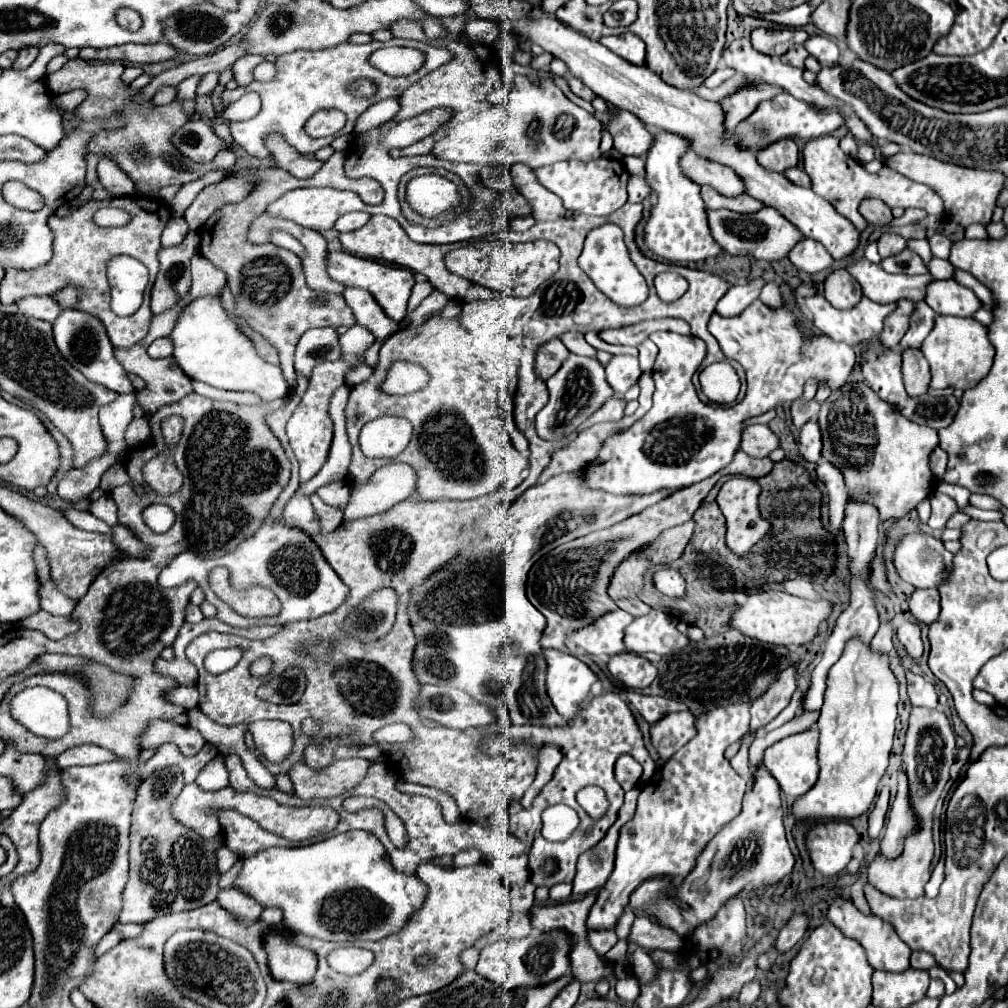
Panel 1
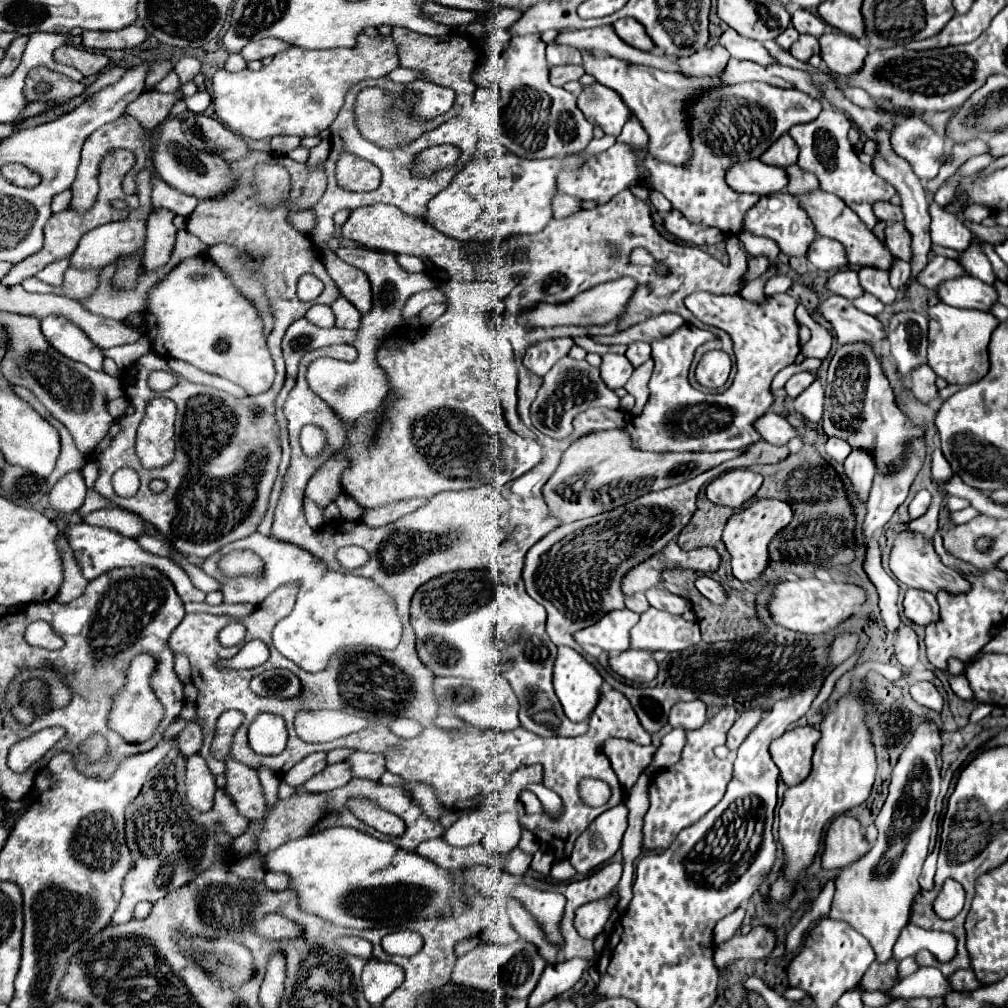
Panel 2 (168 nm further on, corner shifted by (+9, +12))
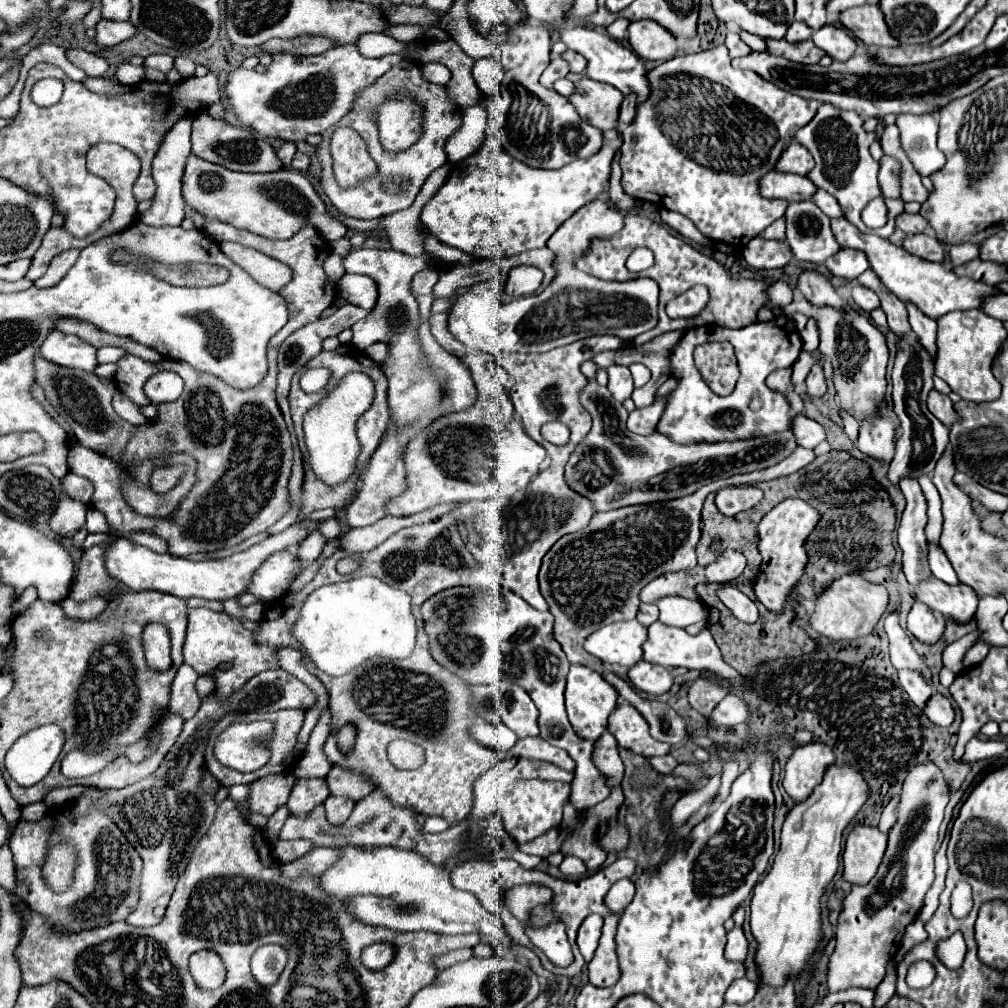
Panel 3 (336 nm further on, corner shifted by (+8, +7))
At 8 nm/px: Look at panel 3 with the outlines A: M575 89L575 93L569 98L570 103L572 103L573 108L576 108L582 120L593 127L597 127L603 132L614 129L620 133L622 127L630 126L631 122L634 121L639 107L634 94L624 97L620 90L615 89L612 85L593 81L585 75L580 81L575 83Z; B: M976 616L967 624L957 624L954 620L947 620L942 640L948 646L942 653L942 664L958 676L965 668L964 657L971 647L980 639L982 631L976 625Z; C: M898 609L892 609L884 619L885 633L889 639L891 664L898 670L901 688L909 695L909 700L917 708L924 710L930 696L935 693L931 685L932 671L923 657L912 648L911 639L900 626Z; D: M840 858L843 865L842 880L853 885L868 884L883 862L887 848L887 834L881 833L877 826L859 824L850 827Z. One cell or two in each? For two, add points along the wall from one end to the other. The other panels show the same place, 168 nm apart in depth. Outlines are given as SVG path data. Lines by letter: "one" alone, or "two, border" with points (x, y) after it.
A: two, border (624, 97), (621, 100), (618, 115), (618, 122), (622, 126)
B: two, border (977, 629), (971, 630), (948, 645)
C: two, border (898, 670), (900, 668), (915, 668), (930, 682)
D: one

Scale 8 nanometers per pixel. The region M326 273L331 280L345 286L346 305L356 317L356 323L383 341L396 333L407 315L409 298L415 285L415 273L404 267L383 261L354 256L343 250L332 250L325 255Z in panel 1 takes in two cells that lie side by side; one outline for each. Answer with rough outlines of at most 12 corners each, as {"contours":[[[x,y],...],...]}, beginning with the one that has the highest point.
{"contours":[[[327,252],[331,280],[367,291],[404,322],[415,273],[383,261]],[[348,287],[343,297],[355,324],[385,340],[402,326],[367,291]]]}

